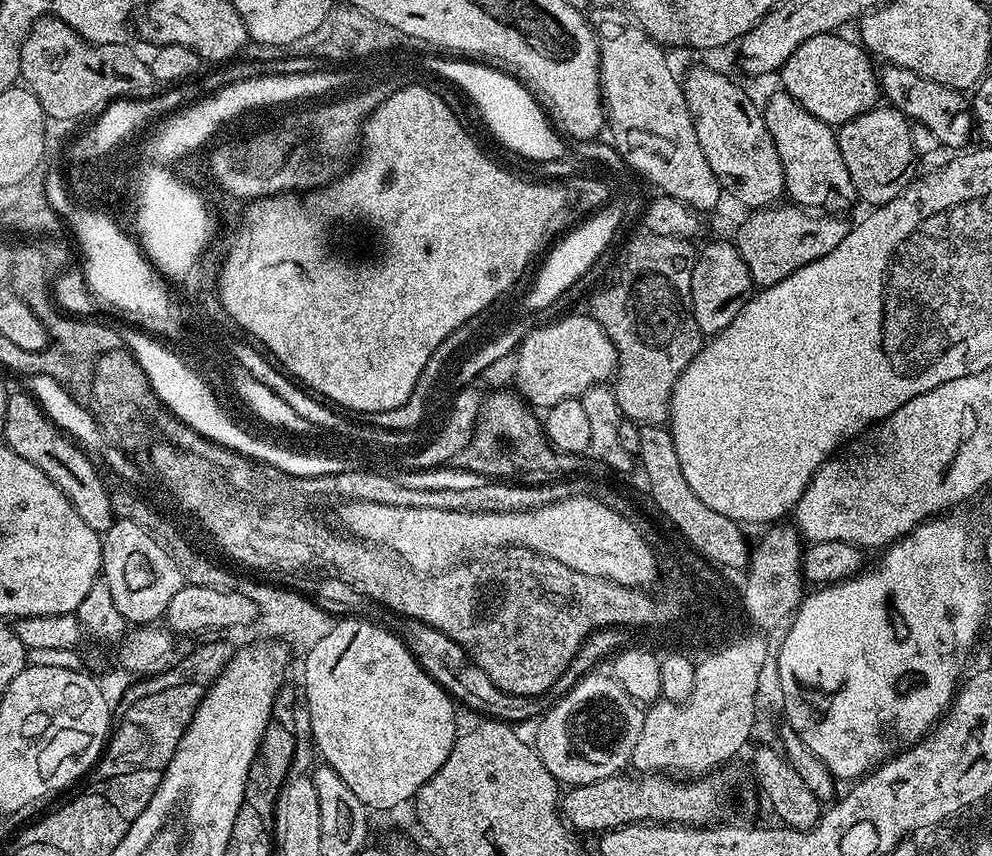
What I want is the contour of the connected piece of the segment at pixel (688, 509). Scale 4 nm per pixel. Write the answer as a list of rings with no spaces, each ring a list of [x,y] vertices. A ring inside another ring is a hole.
[[[645,424],[640,428],[640,436],[641,458],[638,464],[648,479],[648,492],[657,510],[661,512],[660,516],[681,533],[689,547],[713,565],[721,569],[747,569],[750,563],[750,544],[748,548],[745,529],[735,520],[726,518],[726,514],[710,510],[710,506],[706,506],[706,502],[702,502],[702,498],[690,490],[690,482],[686,482],[686,474],[682,474],[682,462],[678,462],[678,450],[674,450],[671,431],[658,424]]]

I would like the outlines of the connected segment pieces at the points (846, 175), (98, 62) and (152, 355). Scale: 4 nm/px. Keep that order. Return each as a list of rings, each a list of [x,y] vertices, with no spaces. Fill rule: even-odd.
[[[777,90],[763,105],[766,130],[774,138],[778,158],[784,171],[786,196],[791,203],[805,210],[819,210],[824,214],[840,214],[843,208],[857,203],[854,182],[850,182],[850,170],[842,162],[840,147],[833,125],[814,118],[790,93]]]
[[[56,15],[42,16],[34,22],[26,42],[22,42],[20,80],[38,98],[45,117],[84,122],[95,118],[115,100],[153,95],[149,61],[145,57],[143,60],[130,45],[91,44]]]
[[[133,328],[124,330],[124,344],[132,352],[132,357],[143,368],[151,388],[159,396],[165,408],[171,410],[172,415],[182,418],[188,428],[197,430],[198,434],[210,438],[211,441],[227,449],[234,450],[249,458],[248,440],[254,442],[257,437],[251,431],[234,424],[218,402],[215,389],[207,382],[207,379],[198,371],[194,372],[177,354],[177,351],[164,345],[159,339],[152,337],[145,331]]]

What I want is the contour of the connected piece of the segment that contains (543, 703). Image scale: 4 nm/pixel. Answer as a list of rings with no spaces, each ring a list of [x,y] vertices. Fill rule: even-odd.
[[[405,619],[401,628],[398,628],[399,635],[406,641],[412,655],[420,661],[420,667],[428,673],[429,676],[438,677],[438,683],[445,692],[453,697],[468,700],[473,696],[472,704],[476,708],[484,711],[485,717],[494,720],[503,720],[505,722],[517,722],[516,720],[532,720],[544,715],[550,707],[550,700],[547,695],[543,696],[512,696],[509,692],[503,692],[502,689],[492,686],[484,686],[480,689],[480,684],[476,680],[472,680],[472,672],[474,668],[471,663],[468,664],[444,664],[439,668],[436,665],[436,640],[438,641],[438,633],[436,629],[431,628],[429,624],[424,624],[421,620]]]

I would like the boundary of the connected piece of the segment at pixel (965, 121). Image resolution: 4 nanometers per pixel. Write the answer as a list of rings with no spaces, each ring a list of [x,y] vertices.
[[[885,63],[883,67],[884,69],[881,67],[878,72],[880,91],[883,99],[887,101],[891,107],[897,108],[903,116],[907,116],[912,124],[921,124],[922,126],[926,126],[926,128],[929,129],[937,138],[937,142],[940,146],[943,146],[944,148],[956,148],[952,150],[963,149],[965,147],[963,144],[966,143],[968,139],[973,139],[974,117],[971,111],[966,110],[965,97],[963,100],[963,98],[960,97],[963,95],[961,95],[959,91],[942,86],[933,80],[922,78],[910,70],[898,67],[897,64]]]

